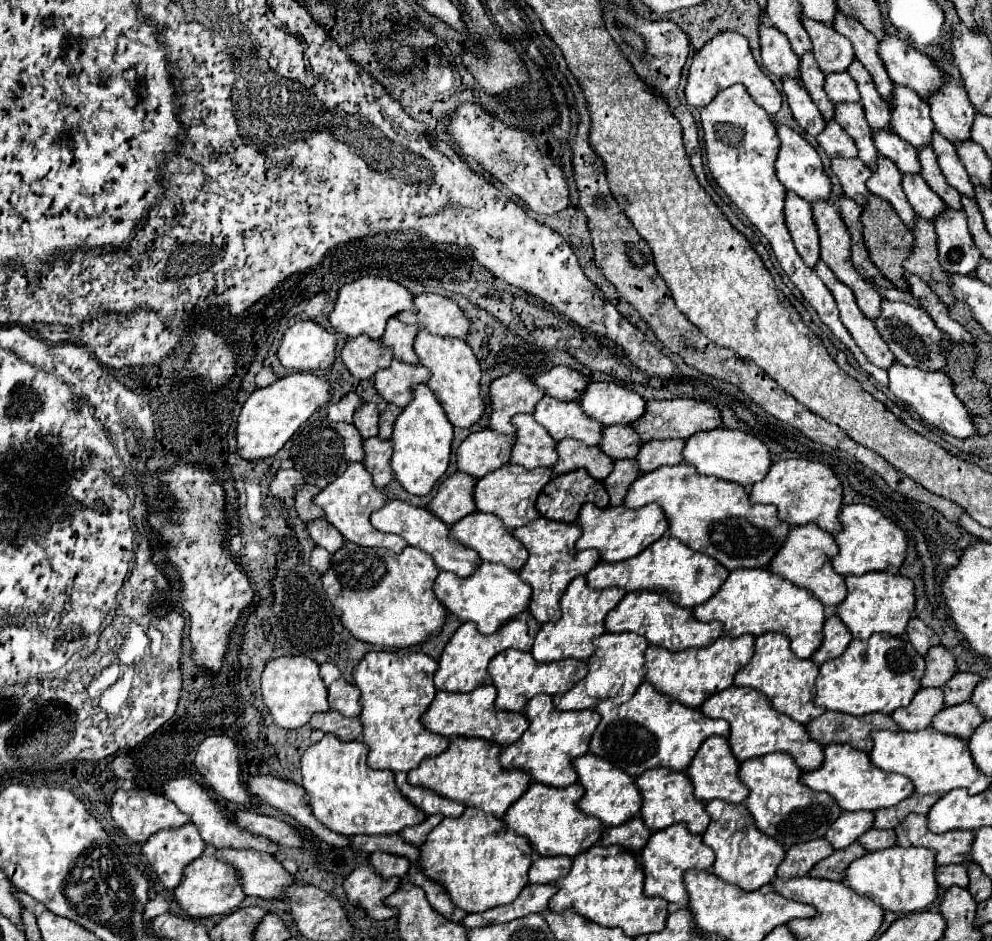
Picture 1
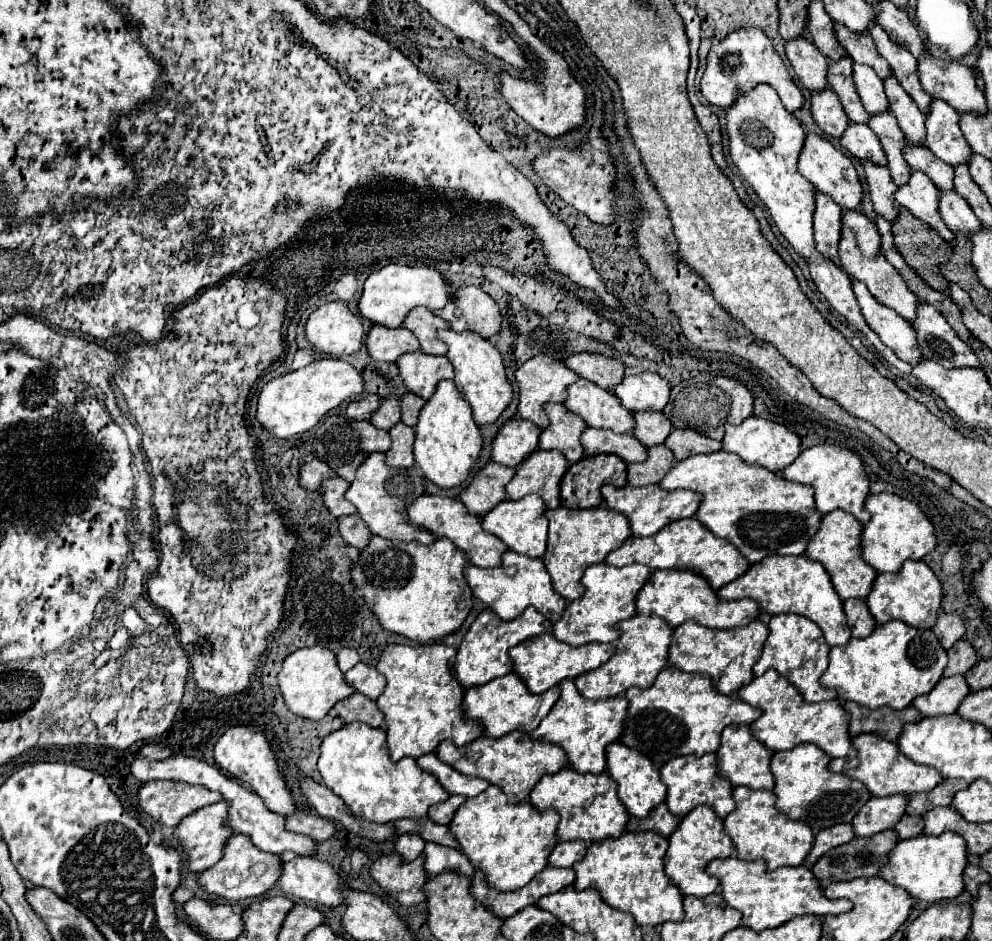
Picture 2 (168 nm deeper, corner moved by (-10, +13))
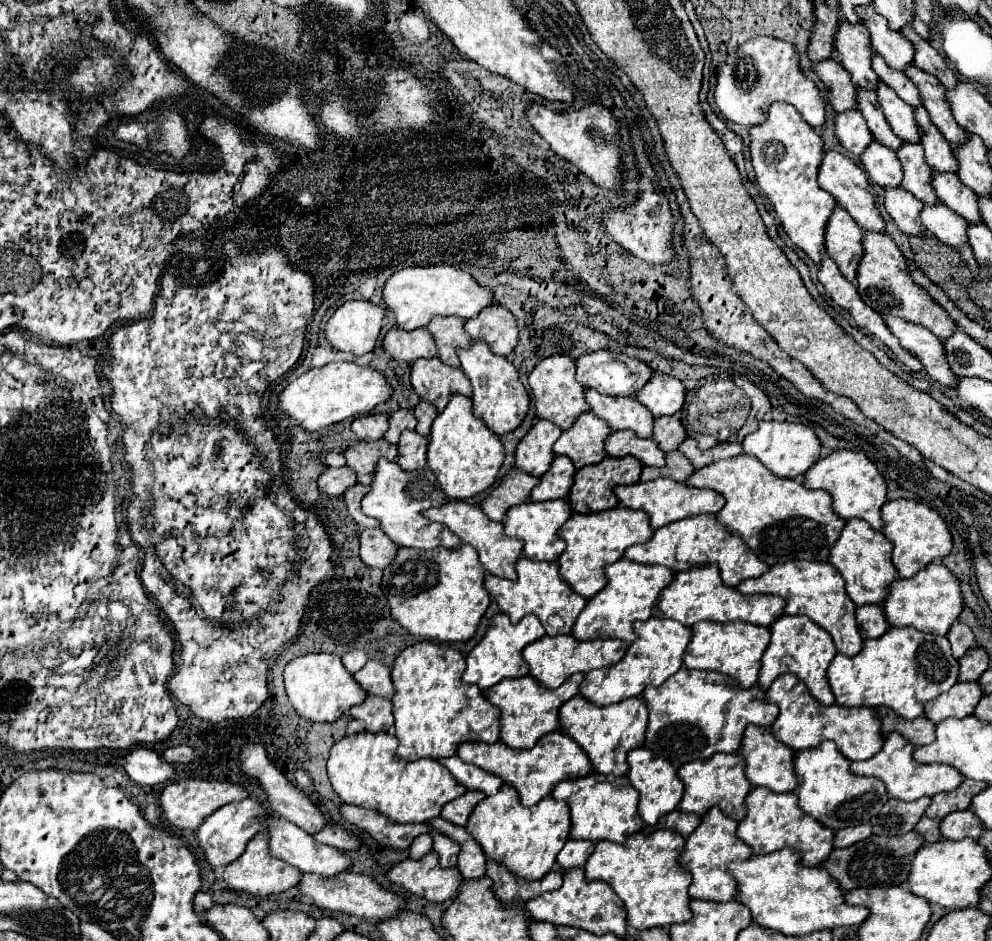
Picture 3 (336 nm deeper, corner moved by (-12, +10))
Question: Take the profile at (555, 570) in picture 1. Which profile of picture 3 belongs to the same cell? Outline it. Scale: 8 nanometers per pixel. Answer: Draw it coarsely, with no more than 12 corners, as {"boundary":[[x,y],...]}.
{"boundary":[[624,506],[572,514],[558,532],[560,578],[582,598],[604,566],[650,540],[648,516]]}

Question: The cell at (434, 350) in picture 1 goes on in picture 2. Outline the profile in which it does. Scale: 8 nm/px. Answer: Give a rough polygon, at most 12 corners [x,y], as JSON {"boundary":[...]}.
{"boundary":[[438,331],[478,425],[514,399],[500,351],[470,331]]}

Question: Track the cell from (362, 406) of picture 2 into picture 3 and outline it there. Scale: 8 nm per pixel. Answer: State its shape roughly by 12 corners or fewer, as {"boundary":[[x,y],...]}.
{"boundary":[[358,416],[352,430],[360,440],[378,440],[388,430],[388,416]]}

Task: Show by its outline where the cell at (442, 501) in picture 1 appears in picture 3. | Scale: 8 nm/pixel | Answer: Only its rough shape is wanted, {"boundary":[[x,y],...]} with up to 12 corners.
{"boundary":[[512,468],[482,500],[484,514],[502,522],[528,500],[538,478]]}

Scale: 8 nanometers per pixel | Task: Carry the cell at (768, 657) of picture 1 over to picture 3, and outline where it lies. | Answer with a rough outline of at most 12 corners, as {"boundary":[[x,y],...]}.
{"boundary":[[780,616],[758,684],[796,674],[824,706],[834,704],[826,668],[832,636],[806,616]]}

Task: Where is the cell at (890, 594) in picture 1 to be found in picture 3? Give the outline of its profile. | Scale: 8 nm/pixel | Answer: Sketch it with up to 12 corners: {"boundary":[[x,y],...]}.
{"boundary":[[928,564],[894,580],[890,626],[944,636],[962,610],[960,582]]}

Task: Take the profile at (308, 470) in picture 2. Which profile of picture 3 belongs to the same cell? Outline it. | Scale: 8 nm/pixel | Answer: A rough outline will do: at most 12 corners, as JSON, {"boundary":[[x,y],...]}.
{"boundary":[[348,466],[324,468],[318,490],[342,496],[344,488],[356,484],[356,472]]}

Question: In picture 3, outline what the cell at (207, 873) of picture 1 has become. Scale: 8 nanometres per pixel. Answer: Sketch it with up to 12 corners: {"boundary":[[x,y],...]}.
{"boundary":[[258,832],[226,866],[228,890],[270,896],[296,886],[302,872],[268,854]]}

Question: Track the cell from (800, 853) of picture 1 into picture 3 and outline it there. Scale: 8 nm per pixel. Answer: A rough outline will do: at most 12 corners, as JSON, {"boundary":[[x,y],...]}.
{"boundary":[[870,824],[834,834],[834,848],[848,848],[872,834]]}

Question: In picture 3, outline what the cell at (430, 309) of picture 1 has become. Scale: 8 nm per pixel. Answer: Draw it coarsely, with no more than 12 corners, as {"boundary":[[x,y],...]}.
{"boundary":[[492,304],[464,330],[506,356],[518,342],[514,316]]}

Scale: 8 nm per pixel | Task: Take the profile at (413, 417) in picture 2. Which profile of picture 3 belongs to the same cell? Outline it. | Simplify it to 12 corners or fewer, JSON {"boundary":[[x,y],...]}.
{"boundary":[[418,402],[414,408],[418,420],[416,432],[430,434],[438,410],[430,402]]}

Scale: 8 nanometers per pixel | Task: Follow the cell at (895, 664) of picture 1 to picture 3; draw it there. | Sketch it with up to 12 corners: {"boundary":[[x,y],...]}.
{"boundary":[[888,628],[836,654],[840,706],[902,718],[956,684],[946,636]]}

